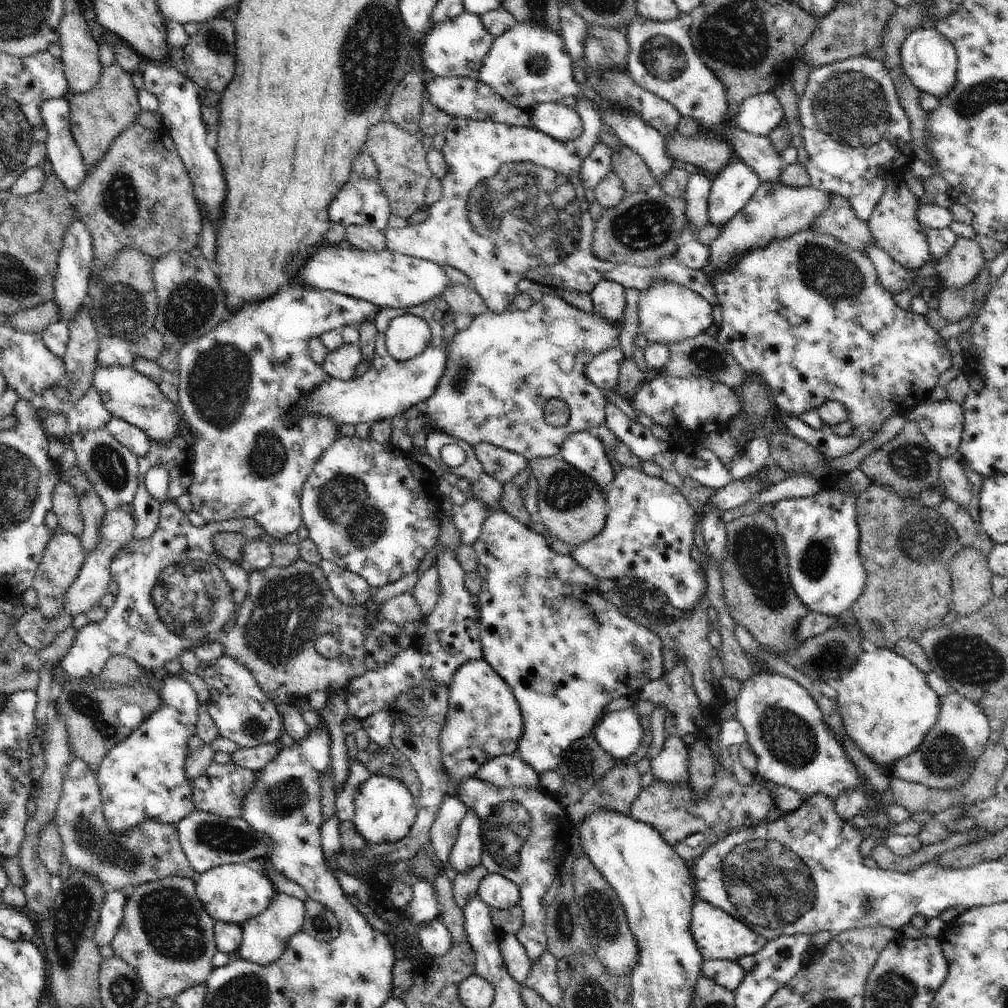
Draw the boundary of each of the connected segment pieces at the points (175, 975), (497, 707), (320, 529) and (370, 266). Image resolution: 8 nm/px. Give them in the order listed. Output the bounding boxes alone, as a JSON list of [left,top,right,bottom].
[[111,876,218,999],[439,659,524,789],[301,436,444,589],[298,245,450,309]]

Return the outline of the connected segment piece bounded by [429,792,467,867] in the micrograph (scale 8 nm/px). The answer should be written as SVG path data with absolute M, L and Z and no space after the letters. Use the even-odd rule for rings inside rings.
M446 793L429 832L429 840L437 860L448 866L460 823L467 813L466 805L458 798Z

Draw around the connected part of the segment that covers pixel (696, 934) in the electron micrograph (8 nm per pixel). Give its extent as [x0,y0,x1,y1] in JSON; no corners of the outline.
[691,899,768,962]

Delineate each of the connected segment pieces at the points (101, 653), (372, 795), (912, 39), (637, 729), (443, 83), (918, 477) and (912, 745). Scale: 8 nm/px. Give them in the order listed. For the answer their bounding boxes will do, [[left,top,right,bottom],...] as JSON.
[[58,465,266,679],[352,775,417,845],[901,27,957,98],[592,707,644,759],[426,75,529,127],[860,420,941,494],[836,647,940,772]]

